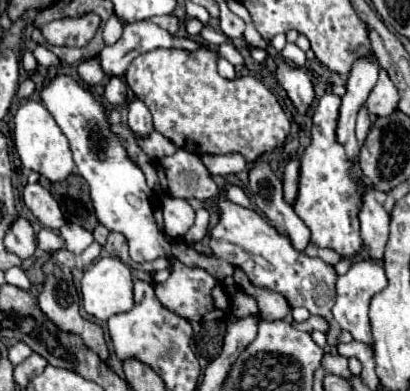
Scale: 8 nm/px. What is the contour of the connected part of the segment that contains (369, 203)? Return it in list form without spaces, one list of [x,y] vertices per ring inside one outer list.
[[[365,189],[359,221],[361,221],[361,239],[369,251],[369,257],[373,261],[383,261],[385,245],[389,241],[389,215],[373,199],[371,189]]]

